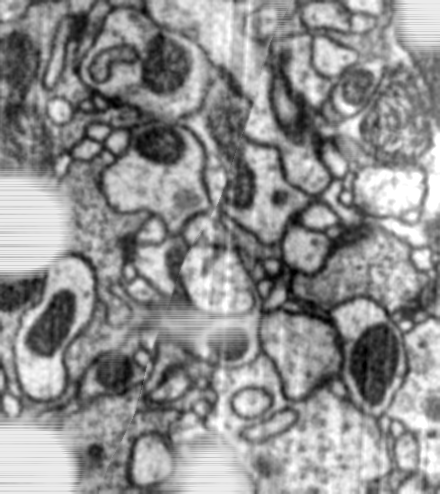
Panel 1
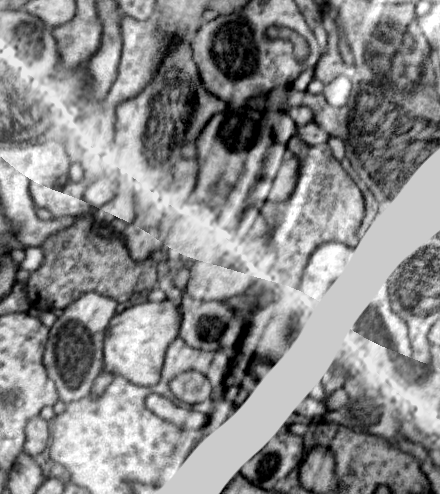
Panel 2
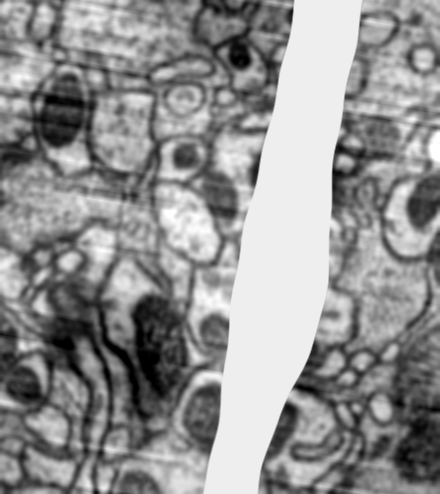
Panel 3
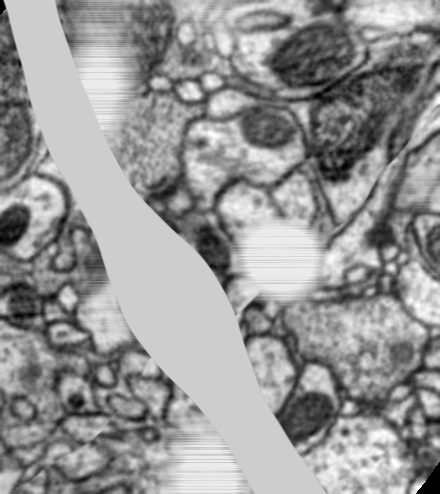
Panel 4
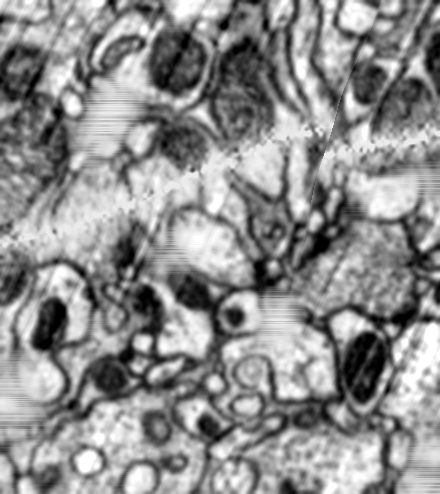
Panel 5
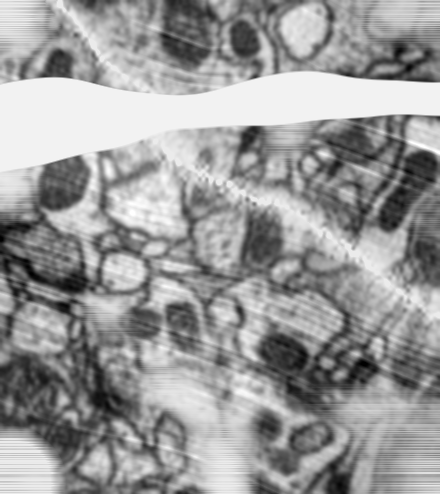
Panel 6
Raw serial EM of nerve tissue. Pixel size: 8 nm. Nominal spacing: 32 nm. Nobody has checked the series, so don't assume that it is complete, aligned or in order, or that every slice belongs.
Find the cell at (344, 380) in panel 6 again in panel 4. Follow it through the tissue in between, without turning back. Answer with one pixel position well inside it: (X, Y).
(210, 81)

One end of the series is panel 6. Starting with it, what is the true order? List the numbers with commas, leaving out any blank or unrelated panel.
6, 1, 2, 3, 5, 4

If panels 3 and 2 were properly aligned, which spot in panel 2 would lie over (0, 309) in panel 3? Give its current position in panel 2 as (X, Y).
(42, 128)

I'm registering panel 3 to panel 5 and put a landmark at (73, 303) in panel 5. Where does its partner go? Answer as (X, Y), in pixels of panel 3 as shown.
(399, 214)

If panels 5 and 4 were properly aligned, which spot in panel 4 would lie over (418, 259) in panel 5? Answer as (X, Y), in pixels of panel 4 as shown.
(415, 367)

